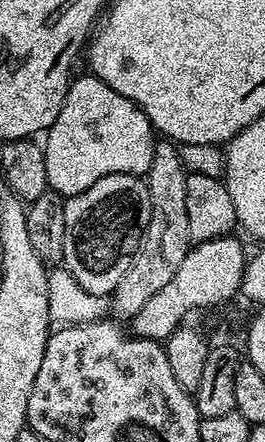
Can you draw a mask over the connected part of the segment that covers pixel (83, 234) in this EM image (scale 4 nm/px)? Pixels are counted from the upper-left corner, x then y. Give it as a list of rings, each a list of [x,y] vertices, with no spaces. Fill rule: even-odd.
[[[119,172],[98,178],[94,186],[65,199],[63,267],[78,278],[82,290],[108,296],[122,282],[126,270],[130,270],[130,262],[149,222],[150,194],[141,177]]]

